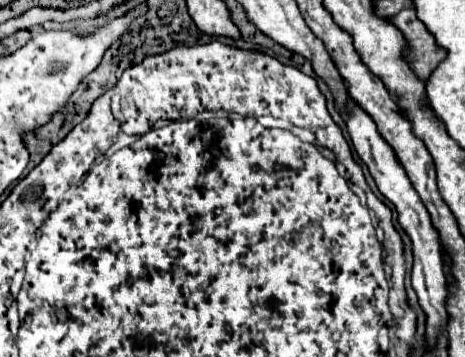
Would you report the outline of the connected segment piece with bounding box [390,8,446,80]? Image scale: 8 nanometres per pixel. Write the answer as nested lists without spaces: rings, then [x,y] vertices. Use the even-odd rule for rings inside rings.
[[[406,8],[398,12],[394,18],[390,18],[402,32],[404,38],[410,42],[410,64],[412,70],[426,80],[434,68],[446,58],[446,52],[434,42],[432,34],[426,32],[426,26],[418,20],[418,14],[414,8]]]

